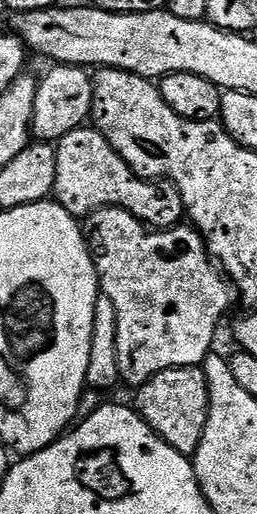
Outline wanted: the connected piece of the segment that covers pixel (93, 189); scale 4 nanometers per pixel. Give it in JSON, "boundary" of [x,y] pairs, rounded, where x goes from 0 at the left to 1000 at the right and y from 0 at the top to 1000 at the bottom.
{"boundary":[[[366,245],[272,253],[214,282],[226,307],[226,339],[210,346],[210,389],[276,420],[335,424],[389,405],[471,405],[537,424],[595,447],[689,442],[720,426],[708,377],[681,358],[560,350],[412,276],[412,268]]]}

